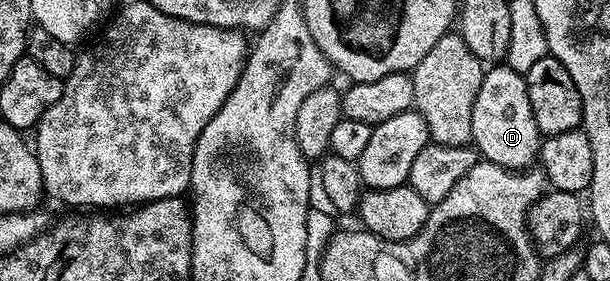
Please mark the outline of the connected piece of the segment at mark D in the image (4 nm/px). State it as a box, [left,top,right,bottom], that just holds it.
[471,65,543,171]

